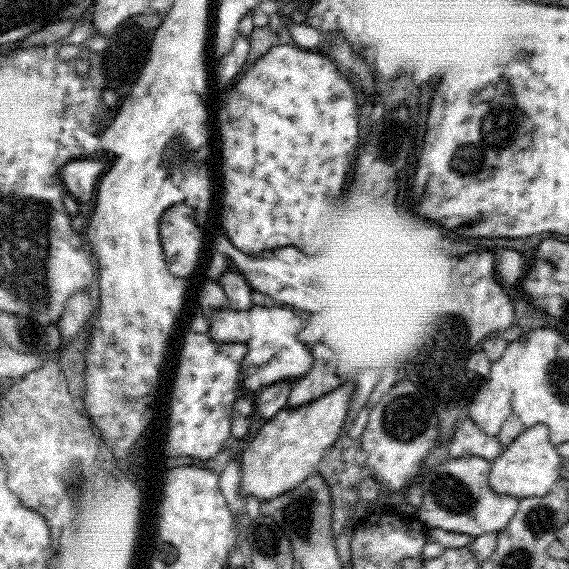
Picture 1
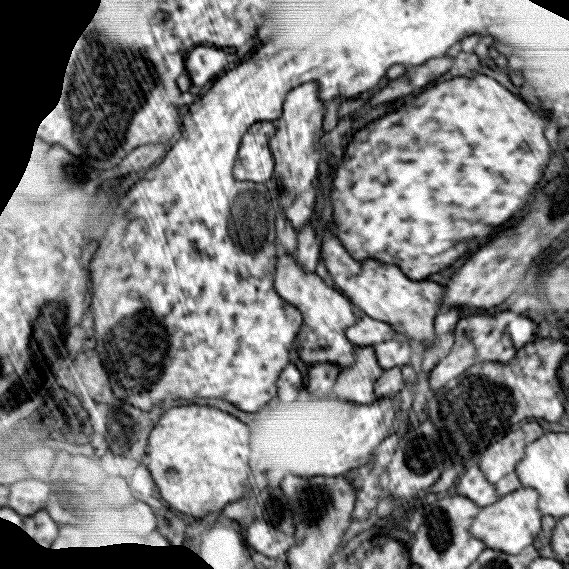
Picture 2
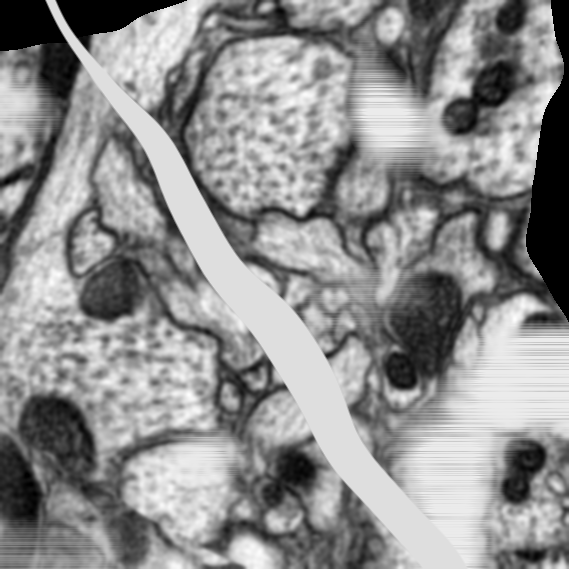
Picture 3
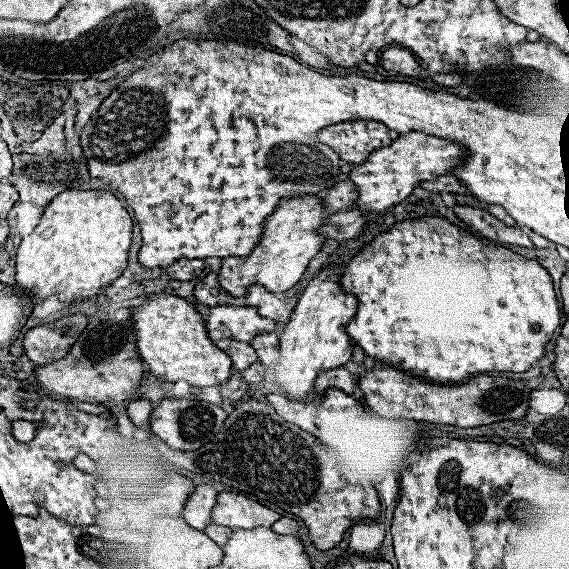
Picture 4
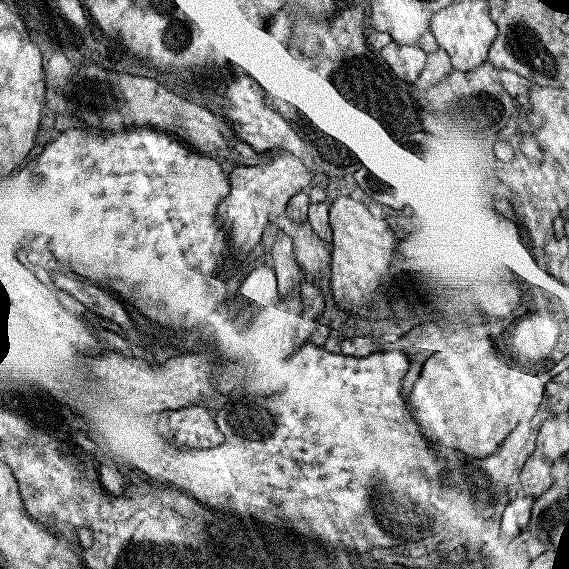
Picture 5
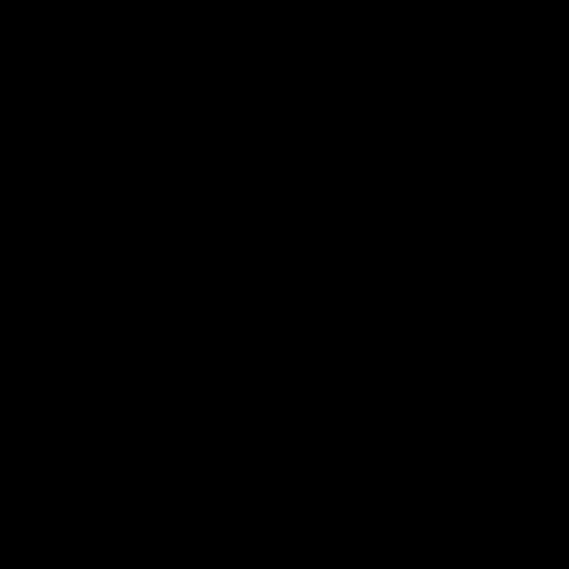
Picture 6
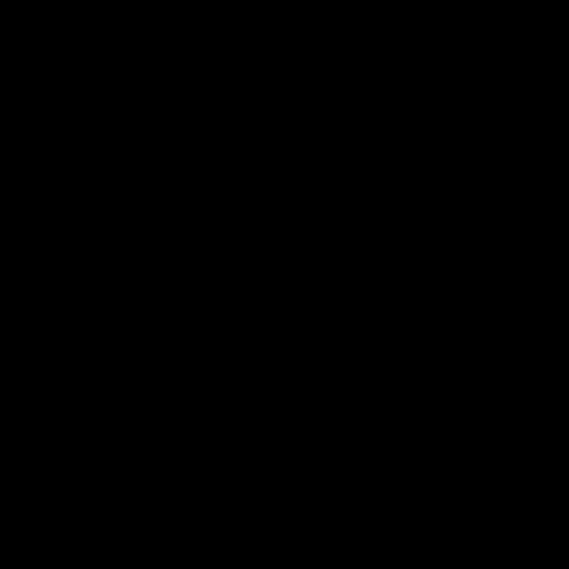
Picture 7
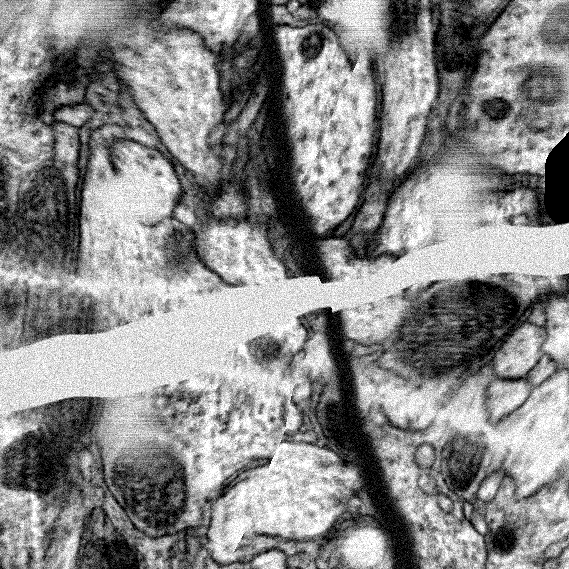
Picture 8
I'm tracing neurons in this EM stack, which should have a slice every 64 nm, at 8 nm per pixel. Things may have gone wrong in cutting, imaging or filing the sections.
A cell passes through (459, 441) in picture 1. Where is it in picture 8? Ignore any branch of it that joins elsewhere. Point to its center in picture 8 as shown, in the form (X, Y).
(507, 397)

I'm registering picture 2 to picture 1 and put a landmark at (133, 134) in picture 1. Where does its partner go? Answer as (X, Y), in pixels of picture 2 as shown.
(277, 66)

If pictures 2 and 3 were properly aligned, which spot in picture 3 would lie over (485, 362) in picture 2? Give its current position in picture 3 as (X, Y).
(412, 265)

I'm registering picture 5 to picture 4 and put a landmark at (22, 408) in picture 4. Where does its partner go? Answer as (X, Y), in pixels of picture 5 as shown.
(567, 237)

